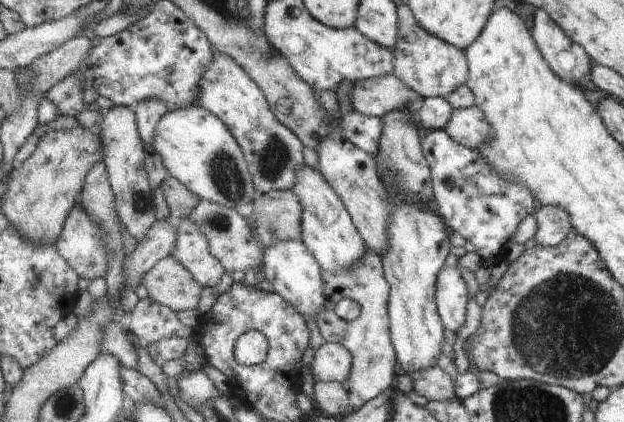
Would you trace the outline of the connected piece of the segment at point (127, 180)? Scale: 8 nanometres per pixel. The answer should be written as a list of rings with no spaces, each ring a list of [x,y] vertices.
[[[113,105],[102,111],[102,120],[98,126],[104,148],[104,161],[109,180],[115,195],[115,204],[120,220],[126,230],[137,240],[143,240],[148,230],[157,221],[156,196],[151,190],[147,170],[145,170],[144,140],[138,128],[137,115],[134,108]]]

